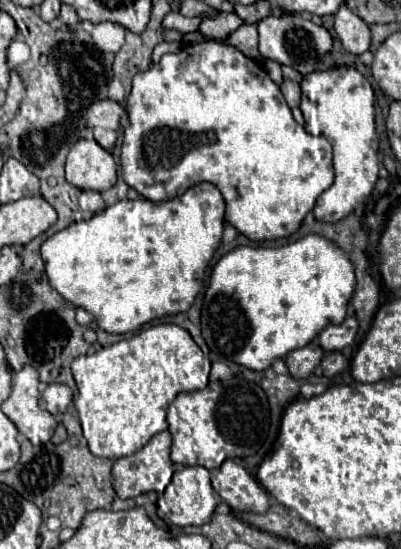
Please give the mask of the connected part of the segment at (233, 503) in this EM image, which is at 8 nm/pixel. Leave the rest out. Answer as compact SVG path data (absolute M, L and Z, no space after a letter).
M227 459L211 477L213 489L233 511L265 513L269 505L269 493L235 461Z

